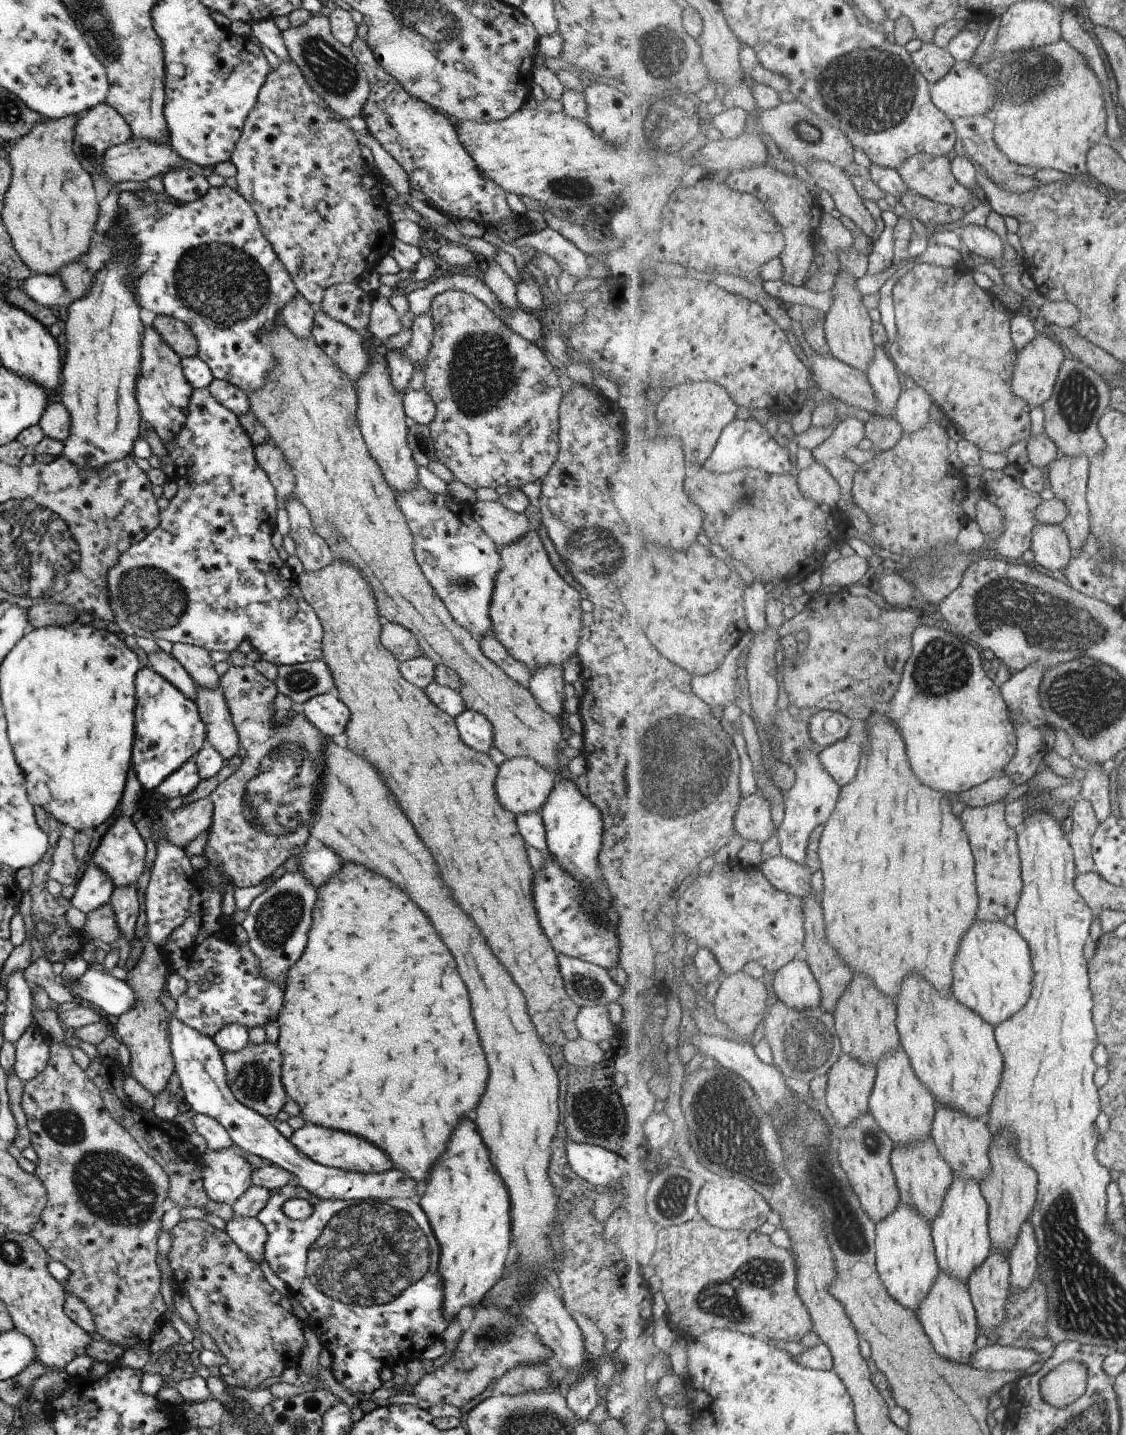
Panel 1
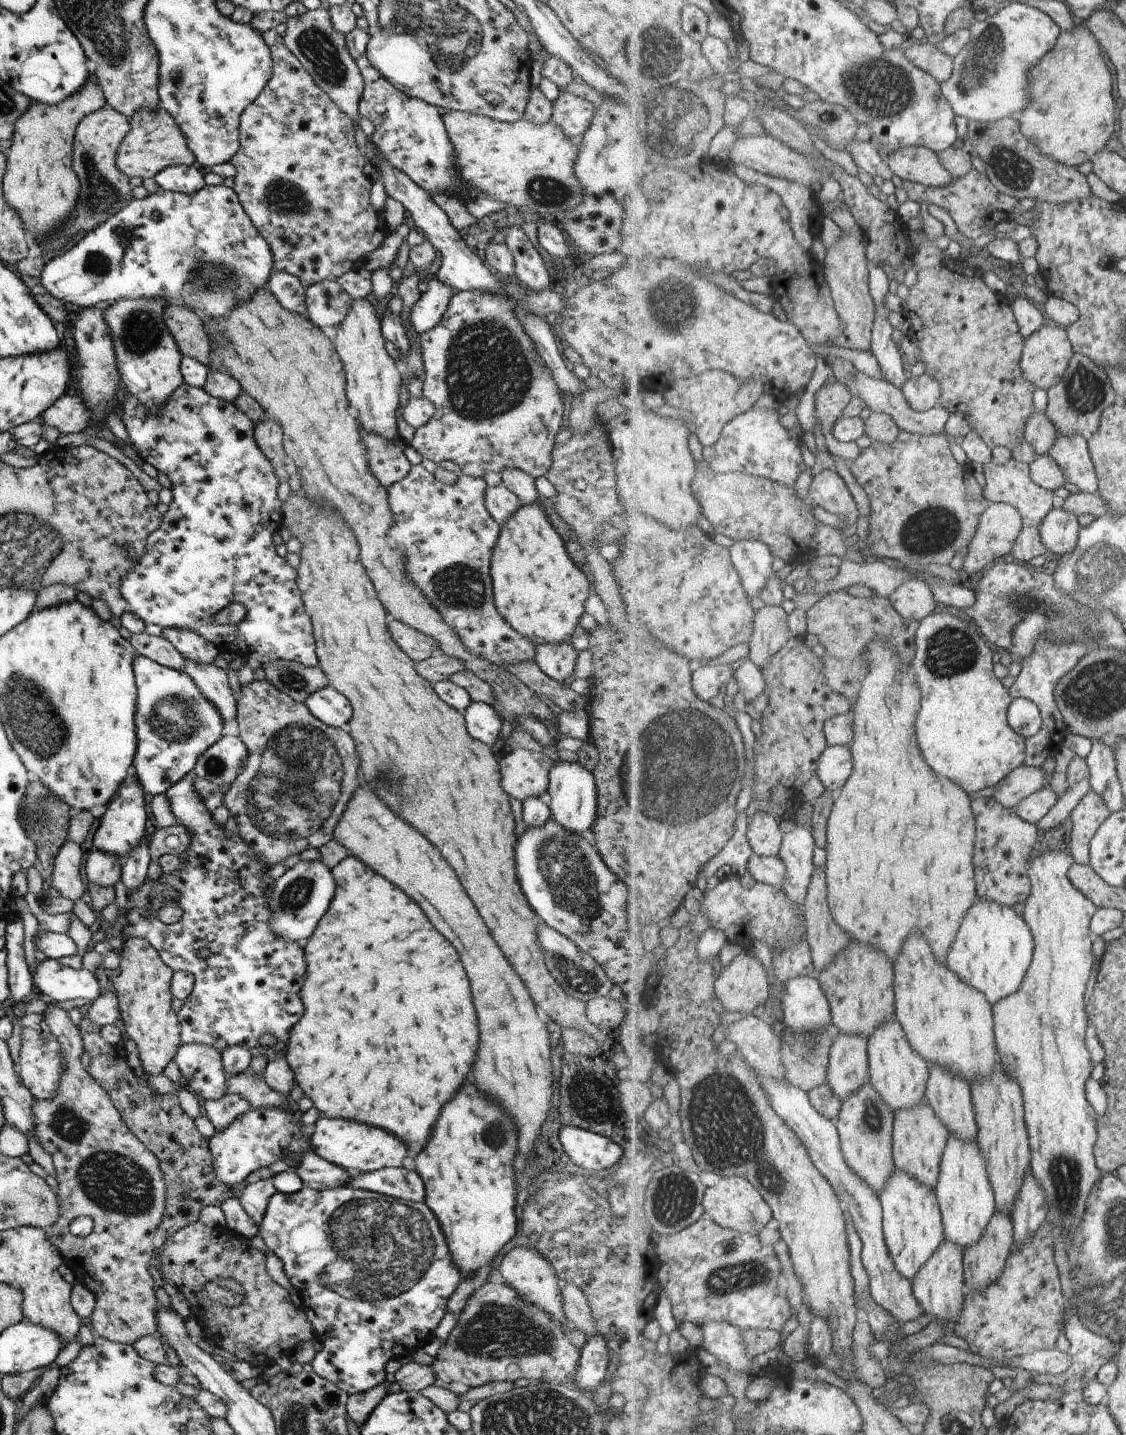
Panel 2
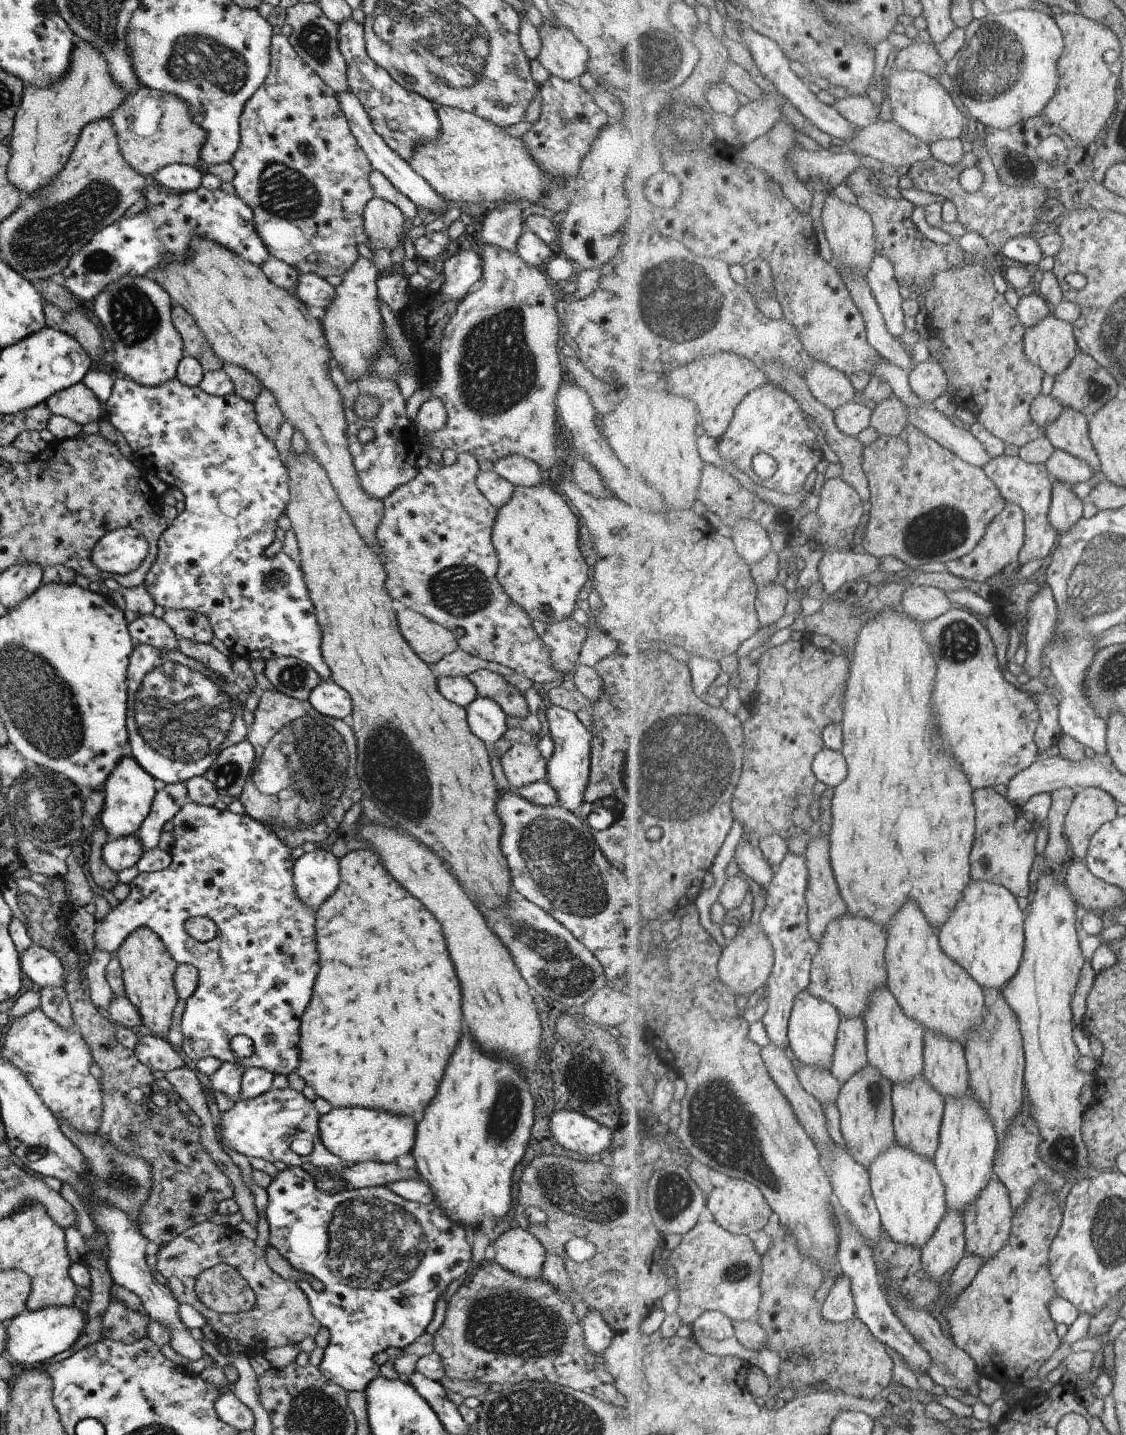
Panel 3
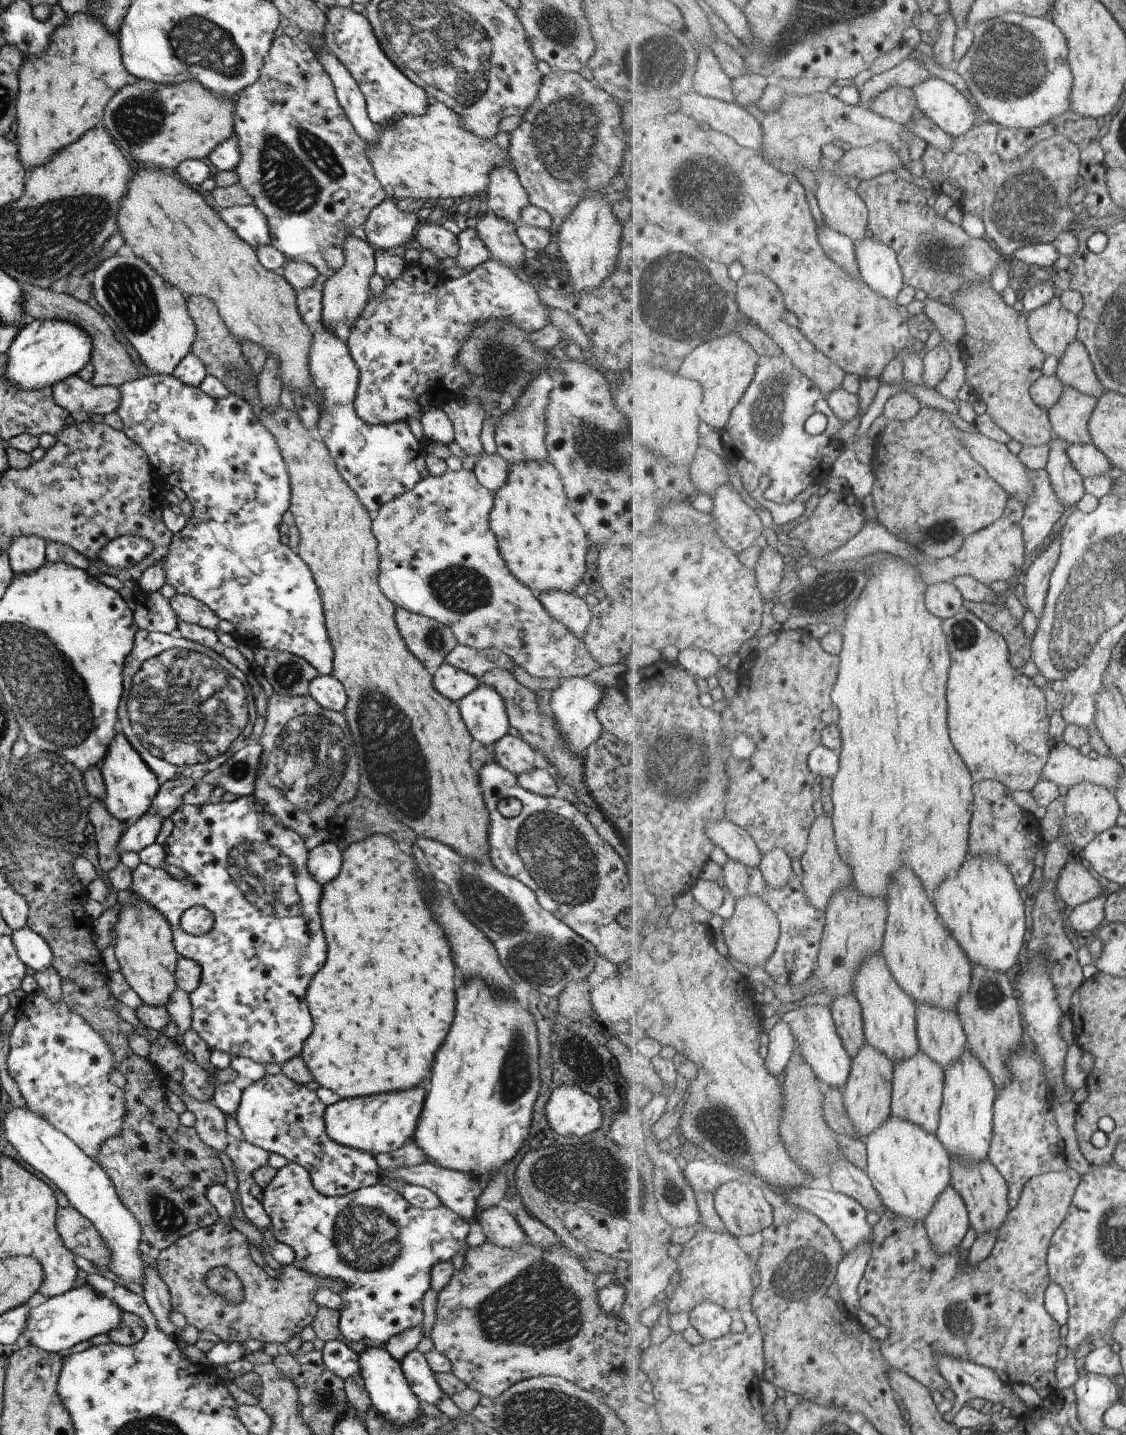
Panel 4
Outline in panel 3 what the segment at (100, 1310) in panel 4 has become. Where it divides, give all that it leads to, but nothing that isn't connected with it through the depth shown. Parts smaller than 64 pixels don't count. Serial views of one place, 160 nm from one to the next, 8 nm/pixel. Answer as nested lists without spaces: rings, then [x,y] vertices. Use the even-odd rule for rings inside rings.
[[[76,1302],[73,1306],[49,1306],[41,1310],[21,1310],[11,1321],[6,1324],[5,1336],[7,1346],[4,1354],[20,1366],[32,1364],[45,1364],[50,1358],[68,1350],[85,1326],[85,1309]]]

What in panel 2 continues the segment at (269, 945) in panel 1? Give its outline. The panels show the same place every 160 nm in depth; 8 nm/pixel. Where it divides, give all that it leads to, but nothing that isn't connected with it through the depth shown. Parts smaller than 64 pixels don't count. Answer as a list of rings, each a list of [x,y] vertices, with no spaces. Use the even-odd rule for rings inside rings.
[[[319,859],[314,861],[298,861],[288,868],[283,875],[277,877],[271,889],[270,927],[282,939],[303,944],[312,933],[317,921],[325,914],[335,892],[335,883],[328,866]]]

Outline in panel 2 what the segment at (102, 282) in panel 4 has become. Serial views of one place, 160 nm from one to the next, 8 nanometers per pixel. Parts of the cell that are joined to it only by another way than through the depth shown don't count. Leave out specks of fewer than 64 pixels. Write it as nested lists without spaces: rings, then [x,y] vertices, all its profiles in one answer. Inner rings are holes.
[[[157,298],[117,299],[115,302],[103,306],[103,320],[108,326],[112,340],[116,369],[119,373],[119,382],[122,391],[133,395],[148,413],[156,413],[159,405],[182,383],[179,363],[183,356],[178,351],[177,345],[167,330],[164,323],[164,300]]]

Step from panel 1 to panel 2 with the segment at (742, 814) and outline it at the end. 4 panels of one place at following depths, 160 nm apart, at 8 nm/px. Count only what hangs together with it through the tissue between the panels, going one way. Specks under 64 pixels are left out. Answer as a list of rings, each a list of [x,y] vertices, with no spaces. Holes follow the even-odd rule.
[[[761,811],[751,818],[748,825],[751,846],[754,852],[762,857],[779,856],[784,835],[779,828],[779,819]]]

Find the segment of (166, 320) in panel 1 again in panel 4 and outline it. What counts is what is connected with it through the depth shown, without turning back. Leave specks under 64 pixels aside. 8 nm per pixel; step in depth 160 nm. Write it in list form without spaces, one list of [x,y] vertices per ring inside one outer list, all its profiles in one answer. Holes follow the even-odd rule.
[[[191,294],[185,297],[185,308],[189,312],[189,318],[193,322],[195,328],[195,339],[191,344],[190,353],[195,356],[198,360],[201,360],[203,367],[205,368],[205,373],[210,376],[215,376],[223,382],[223,386],[229,390],[230,394],[235,394],[239,398],[245,398],[245,402],[251,406],[251,412],[257,416],[257,420],[261,422],[261,425],[273,436],[275,440],[278,452],[285,464],[288,480],[290,484],[290,502],[288,510],[293,515],[293,522],[297,530],[299,531],[299,543],[297,544],[297,555],[301,558],[301,561],[307,566],[310,571],[312,580],[317,588],[317,593],[319,594],[319,599],[322,603],[322,612],[324,616],[324,626],[327,628],[327,638],[333,652],[333,676],[341,682],[341,686],[345,686],[345,694],[347,694],[347,704],[343,708],[345,712],[345,720],[349,724],[349,732],[351,732],[351,738],[353,738],[353,748],[356,751],[356,760],[358,766],[358,792],[361,792],[365,798],[381,804],[387,812],[393,812],[393,816],[403,822],[405,826],[409,826],[415,834],[419,836],[427,836],[427,838],[433,838],[433,840],[441,840],[445,842],[447,846],[453,846],[453,850],[457,850],[457,856],[471,856],[475,862],[485,862],[488,858],[489,846],[488,846],[488,820],[487,810],[485,810],[485,804],[481,802],[481,790],[477,786],[477,774],[471,770],[469,762],[467,762],[467,756],[469,756],[469,744],[471,744],[471,736],[465,724],[461,721],[461,716],[459,710],[457,709],[457,704],[447,698],[441,696],[435,691],[432,684],[432,676],[428,674],[427,670],[419,664],[419,660],[414,658],[407,652],[401,636],[397,628],[395,628],[395,622],[393,622],[394,613],[397,608],[381,594],[379,586],[377,586],[378,578],[378,564],[379,564],[379,554],[377,553],[377,542],[373,537],[370,530],[370,519],[368,518],[368,511],[363,507],[363,504],[357,500],[357,496],[351,491],[351,488],[345,484],[341,479],[341,476],[337,473],[336,467],[334,466],[331,456],[329,456],[329,450],[325,447],[325,444],[320,441],[313,430],[306,430],[301,426],[299,418],[295,416],[295,411],[285,410],[281,405],[274,410],[273,413],[267,414],[259,400],[257,400],[257,390],[256,383],[257,378],[253,375],[249,364],[247,364],[246,359],[241,354],[240,344],[231,334],[229,330],[225,328],[225,324],[221,322],[219,314],[217,314],[217,308],[213,306],[213,302],[209,302],[209,298],[201,296],[201,294]]]

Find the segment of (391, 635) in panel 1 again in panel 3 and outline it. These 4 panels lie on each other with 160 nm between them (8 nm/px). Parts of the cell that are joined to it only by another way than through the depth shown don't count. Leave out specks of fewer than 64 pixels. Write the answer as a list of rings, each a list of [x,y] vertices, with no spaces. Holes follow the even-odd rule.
[[[399,610],[396,614],[399,632],[403,640],[413,648],[413,652],[426,665],[433,665],[439,658],[458,649],[455,637],[444,626],[427,620],[413,610]]]

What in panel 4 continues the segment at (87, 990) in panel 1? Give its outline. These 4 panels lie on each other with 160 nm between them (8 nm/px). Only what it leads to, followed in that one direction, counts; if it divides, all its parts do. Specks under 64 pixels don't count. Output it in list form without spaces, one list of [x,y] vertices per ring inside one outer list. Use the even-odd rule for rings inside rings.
[[[25,927],[21,930],[12,932],[12,942],[15,946],[17,958],[21,964],[28,968],[29,973],[41,972],[51,966],[51,950],[41,936],[31,932]]]

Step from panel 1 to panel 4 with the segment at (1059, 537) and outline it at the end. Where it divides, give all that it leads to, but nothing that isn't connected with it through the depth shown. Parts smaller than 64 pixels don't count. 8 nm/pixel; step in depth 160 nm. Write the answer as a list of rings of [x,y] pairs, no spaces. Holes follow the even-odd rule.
[[[1054,434],[1049,444],[1051,452],[1046,470],[1049,472],[1053,490],[1065,508],[1076,510],[1077,503],[1086,494],[1085,479],[1073,466],[1067,454],[1069,444],[1065,444],[1065,440]]]

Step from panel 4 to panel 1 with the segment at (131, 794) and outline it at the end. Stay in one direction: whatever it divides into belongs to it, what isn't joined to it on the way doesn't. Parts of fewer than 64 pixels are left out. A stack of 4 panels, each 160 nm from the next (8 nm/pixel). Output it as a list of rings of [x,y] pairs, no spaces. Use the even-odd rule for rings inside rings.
[[[119,815],[101,836],[92,862],[108,874],[113,886],[133,885],[143,870],[145,845],[130,817]]]

